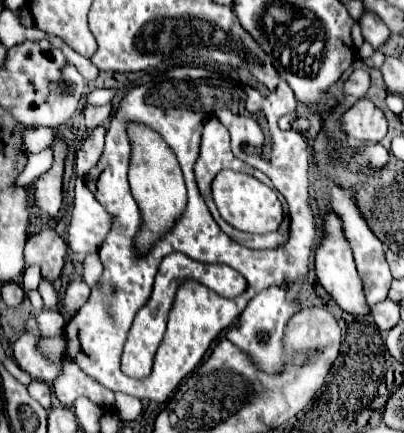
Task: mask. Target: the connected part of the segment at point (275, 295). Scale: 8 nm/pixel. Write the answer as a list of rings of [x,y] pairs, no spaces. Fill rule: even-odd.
[[[283,284],[283,286],[271,286],[259,292],[259,296],[253,296],[239,316],[237,324],[233,324],[227,330],[225,336],[229,342],[233,342],[239,350],[243,350],[261,372],[267,372],[271,376],[283,374],[283,336],[285,336],[285,326],[291,320],[295,312],[301,310],[301,302],[295,296],[291,300],[293,284]]]

